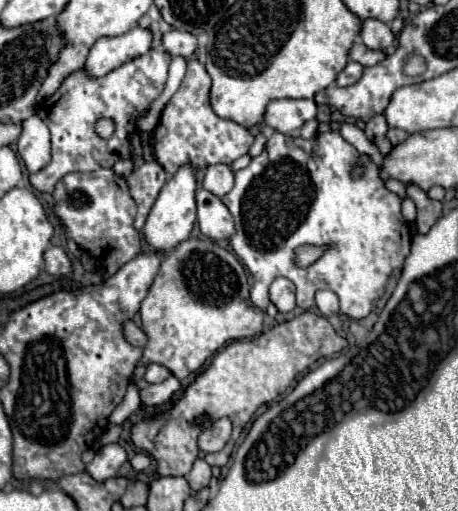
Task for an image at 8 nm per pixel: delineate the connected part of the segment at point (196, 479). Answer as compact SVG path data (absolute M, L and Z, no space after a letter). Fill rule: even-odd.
M196 460L196 462L194 462L194 468L192 468L190 474L186 476L190 488L196 490L196 492L202 490L202 488L206 488L208 482L210 482L210 478L212 478L212 472L210 472L210 466L208 466L206 460Z

